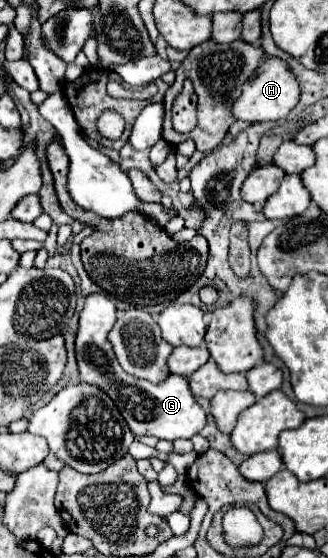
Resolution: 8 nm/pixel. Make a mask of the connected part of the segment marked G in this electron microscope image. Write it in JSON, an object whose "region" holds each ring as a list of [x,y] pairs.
{"region":[[[91,294],[85,298],[85,306],[79,314],[79,328],[75,336],[75,356],[81,382],[101,388],[119,408],[125,422],[135,436],[155,436],[159,440],[177,440],[195,436],[207,422],[203,408],[189,392],[189,384],[183,376],[167,376],[161,384],[151,384],[129,376],[117,362],[109,342],[109,332],[115,324],[115,304],[105,294]]]}

